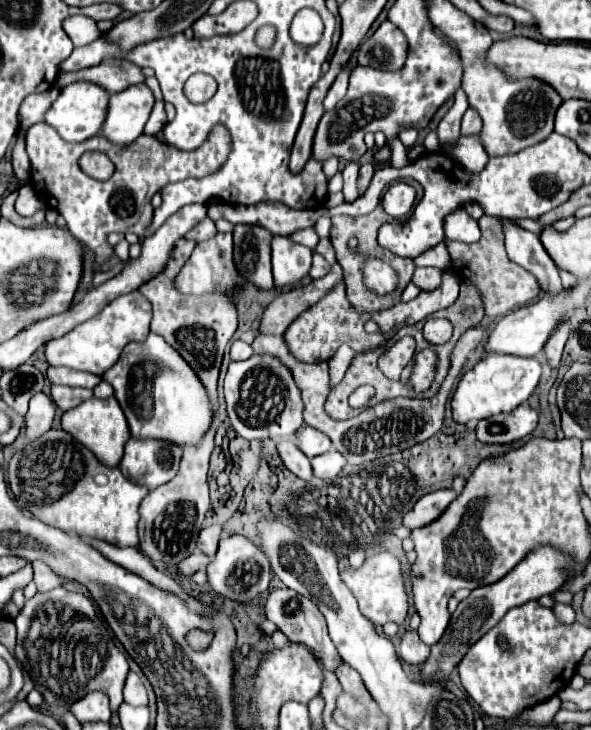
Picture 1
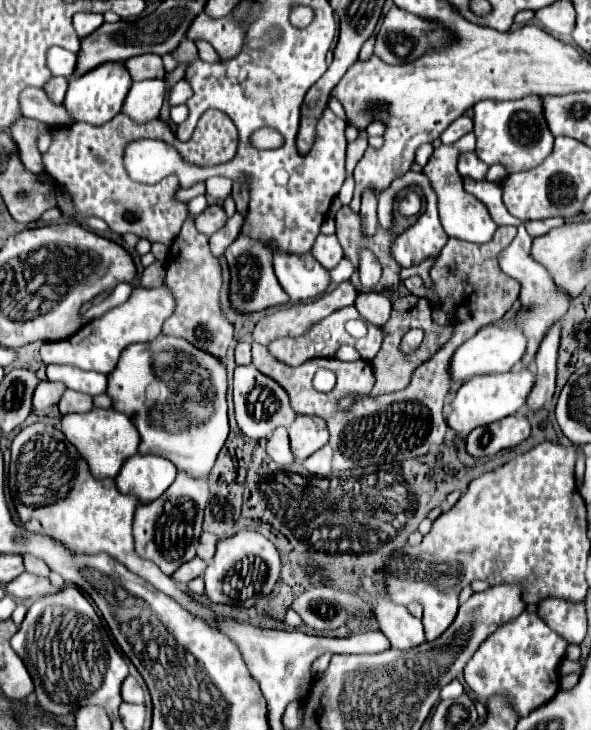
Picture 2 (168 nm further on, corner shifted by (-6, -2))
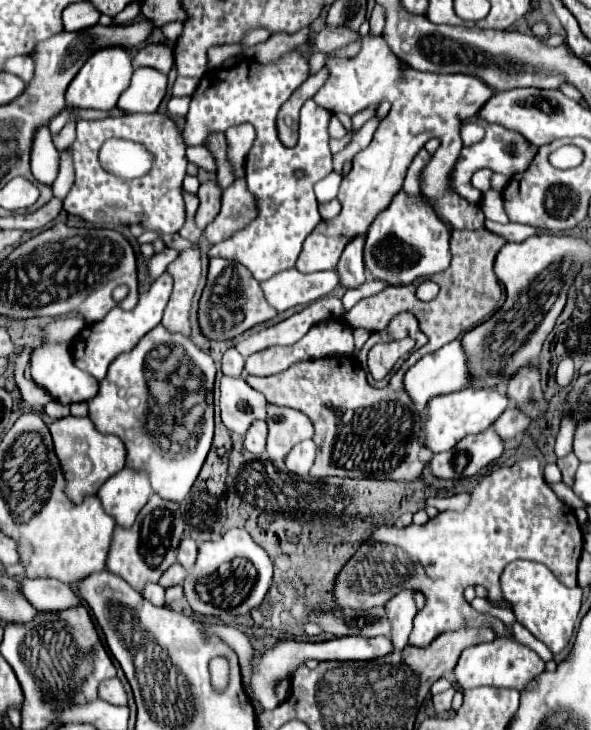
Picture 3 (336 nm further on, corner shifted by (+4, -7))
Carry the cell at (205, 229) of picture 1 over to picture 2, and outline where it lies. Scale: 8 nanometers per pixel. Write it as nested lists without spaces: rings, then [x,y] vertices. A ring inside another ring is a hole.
[[[210,203],[204,213],[200,213],[200,217],[196,217],[196,229],[200,229],[200,233],[204,235],[212,235],[216,233],[216,229],[220,229],[226,223],[226,213],[222,203]]]

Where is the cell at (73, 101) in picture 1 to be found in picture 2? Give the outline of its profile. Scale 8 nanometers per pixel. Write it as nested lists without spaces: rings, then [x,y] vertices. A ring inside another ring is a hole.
[[[118,61],[102,63],[102,65],[94,67],[92,71],[88,71],[86,75],[72,77],[68,81],[68,91],[66,91],[64,107],[74,117],[74,121],[102,125],[102,123],[110,121],[116,113],[120,113],[130,85],[132,85],[132,79],[130,79],[130,73],[128,73],[124,63],[118,63]]]

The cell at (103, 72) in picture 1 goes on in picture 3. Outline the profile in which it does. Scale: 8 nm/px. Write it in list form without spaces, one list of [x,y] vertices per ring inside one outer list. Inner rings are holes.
[[[148,44],[132,58],[132,66],[134,68],[154,68],[154,70],[160,70],[162,74],[168,74],[172,68],[172,50],[160,44]]]

